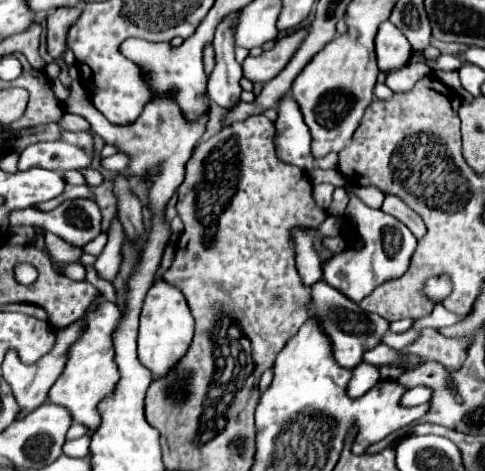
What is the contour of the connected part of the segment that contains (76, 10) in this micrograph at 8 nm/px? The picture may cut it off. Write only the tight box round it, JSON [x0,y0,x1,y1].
[48,7,82,59]

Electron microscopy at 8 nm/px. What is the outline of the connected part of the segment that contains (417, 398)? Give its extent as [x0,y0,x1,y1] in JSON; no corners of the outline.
[402,387,432,405]

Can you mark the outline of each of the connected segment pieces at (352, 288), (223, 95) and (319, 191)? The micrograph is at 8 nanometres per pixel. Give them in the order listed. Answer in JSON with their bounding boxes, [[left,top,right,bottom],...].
[[324,185,416,303],[208,11,242,109],[314,183,334,209]]

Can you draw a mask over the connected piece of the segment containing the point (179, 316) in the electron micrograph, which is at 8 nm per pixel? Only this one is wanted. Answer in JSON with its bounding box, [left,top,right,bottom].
[138,279,194,379]

